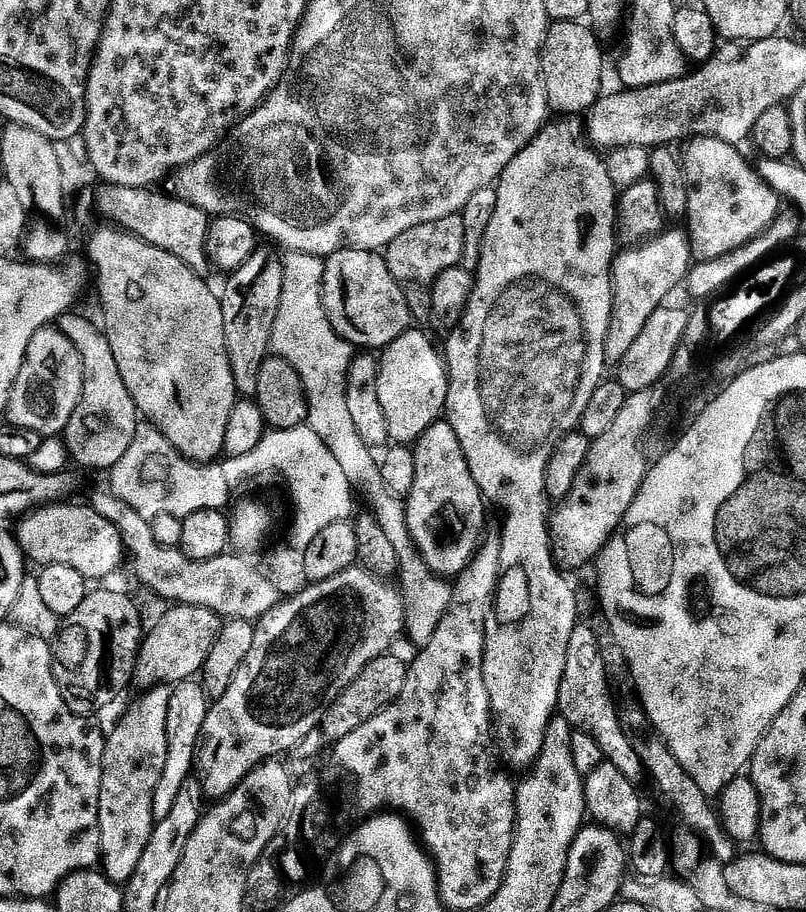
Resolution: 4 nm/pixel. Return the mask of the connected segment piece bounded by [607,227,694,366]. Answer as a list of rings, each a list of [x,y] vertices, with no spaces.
[[[683,227],[670,228],[648,238],[650,240],[637,248],[628,248],[625,252],[623,249],[612,263],[613,320],[607,342],[609,365],[618,366],[624,361],[646,322],[650,322],[650,318],[667,301],[664,299],[683,285],[694,263],[691,236]]]

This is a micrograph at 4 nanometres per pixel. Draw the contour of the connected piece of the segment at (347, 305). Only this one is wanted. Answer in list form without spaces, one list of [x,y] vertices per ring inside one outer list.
[[[345,248],[342,252],[335,252],[327,257],[324,276],[324,304],[325,310],[332,323],[333,330],[352,345],[356,350],[383,350],[393,344],[401,334],[409,331],[413,323],[411,312],[404,296],[405,289],[401,281],[397,280],[388,268],[388,261],[383,255],[374,252],[363,252],[353,248]]]

